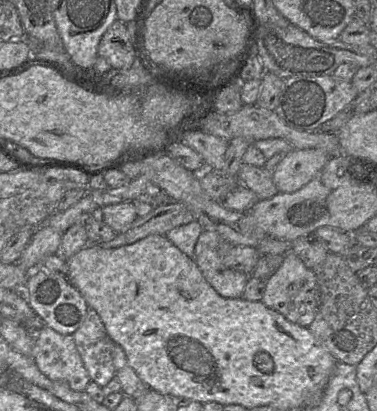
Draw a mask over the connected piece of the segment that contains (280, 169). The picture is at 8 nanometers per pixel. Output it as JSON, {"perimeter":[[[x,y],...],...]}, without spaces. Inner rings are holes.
{"perimeter":[[[291,149],[277,164],[272,179],[279,192],[293,193],[310,182],[330,155],[320,149]]]}

